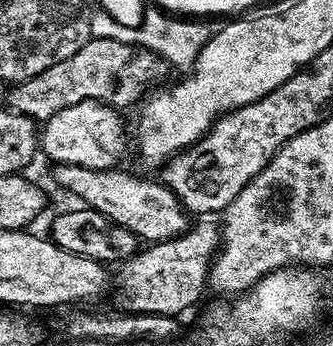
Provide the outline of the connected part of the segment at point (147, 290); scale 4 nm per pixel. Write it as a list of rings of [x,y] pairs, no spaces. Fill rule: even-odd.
[[[198,221],[198,224],[191,226],[185,233],[182,235],[176,236],[174,239],[169,239],[168,241],[164,241],[163,243],[152,243],[149,244],[145,249],[139,250],[137,255],[133,255],[131,259],[126,260],[125,263],[121,264],[117,268],[118,271],[118,288],[114,291],[114,303],[119,312],[129,313],[132,315],[172,315],[175,317],[181,316],[181,311],[186,311],[190,306],[193,305],[194,302],[197,301],[198,298],[202,295],[202,287],[207,286],[209,277],[210,277],[210,264],[215,255],[218,253],[218,248],[220,246],[220,231],[217,226],[214,227],[210,224],[210,221]]]

